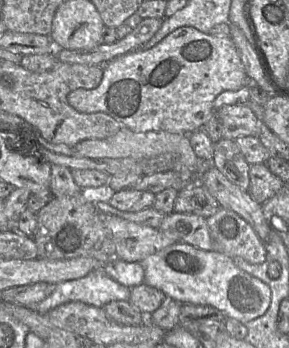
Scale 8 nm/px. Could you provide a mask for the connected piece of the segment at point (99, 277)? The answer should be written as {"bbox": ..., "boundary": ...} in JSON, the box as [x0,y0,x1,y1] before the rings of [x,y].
{"bbox":[35,269,130,314],"boundary":[[[102,269],[86,276],[57,283],[52,293],[35,306],[41,314],[72,301],[102,308],[111,301],[128,301],[130,288],[109,277]]]}

